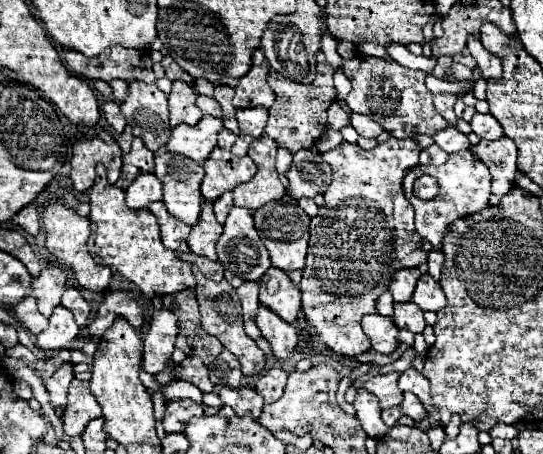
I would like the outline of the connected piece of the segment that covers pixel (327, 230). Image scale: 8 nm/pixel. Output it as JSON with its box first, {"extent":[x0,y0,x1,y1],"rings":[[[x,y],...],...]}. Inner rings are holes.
{"extent":[300,136,426,356],"rings":[[[394,136],[372,150],[342,142],[336,150],[322,154],[322,158],[332,166],[334,178],[324,194],[324,206],[320,206],[320,212],[310,222],[310,246],[306,268],[302,270],[300,292],[304,316],[336,354],[356,356],[370,350],[370,340],[360,326],[362,314],[376,312],[376,300],[388,288],[394,270],[414,268],[426,262],[422,238],[414,230],[414,208],[402,190],[402,174],[418,164],[418,154],[420,148],[414,140],[400,140]]]}

